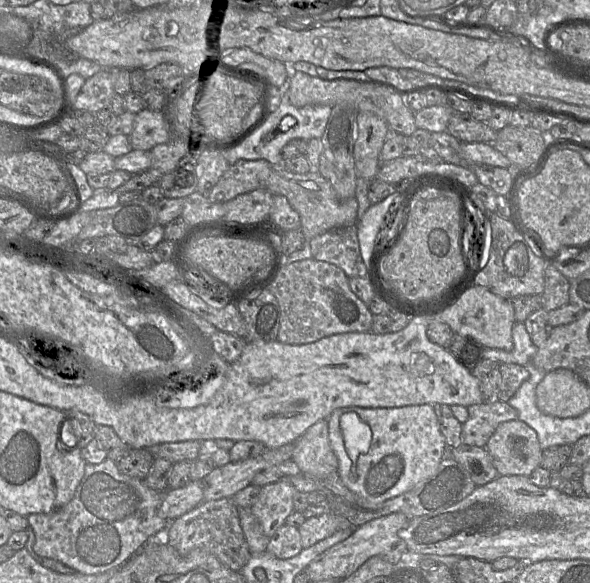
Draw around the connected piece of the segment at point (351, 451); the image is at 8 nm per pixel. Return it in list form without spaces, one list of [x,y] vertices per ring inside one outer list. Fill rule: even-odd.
[[[431,404],[392,408],[343,407],[327,419],[329,441],[338,459],[342,483],[358,497],[374,504],[397,497],[438,469],[447,448]]]

